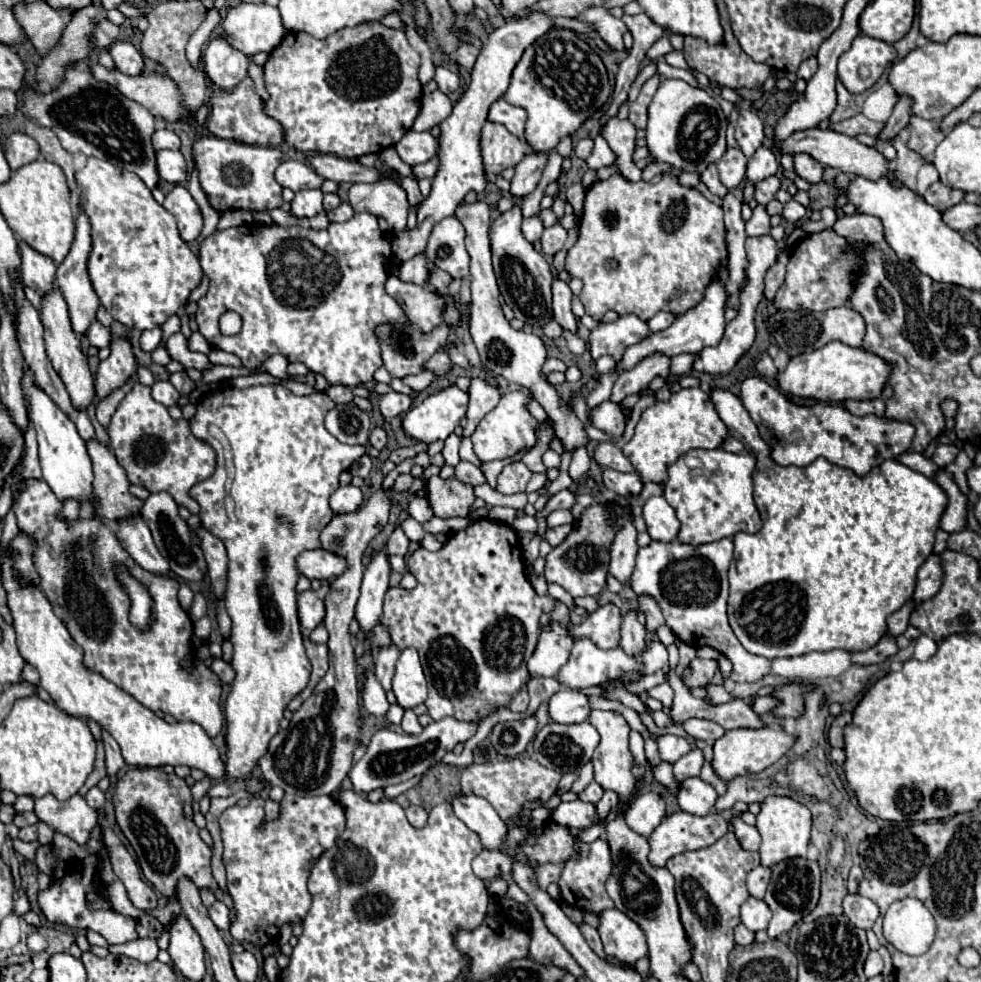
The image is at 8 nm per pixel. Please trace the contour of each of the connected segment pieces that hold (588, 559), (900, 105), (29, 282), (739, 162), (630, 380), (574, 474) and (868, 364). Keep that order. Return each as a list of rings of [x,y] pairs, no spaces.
[[[619,501],[613,503],[593,503],[589,505],[581,517],[575,521],[573,531],[565,537],[561,545],[557,545],[547,557],[545,557],[545,579],[547,583],[561,585],[571,597],[583,597],[583,595],[599,595],[605,589],[607,575],[609,575],[609,549],[615,539],[615,533],[619,529],[617,517],[611,511],[609,505],[621,505]]]
[[[903,95],[897,101],[897,105],[893,109],[893,115],[889,117],[889,121],[887,121],[887,125],[885,125],[883,133],[881,133],[881,139],[895,137],[909,123],[909,119],[911,119],[911,105],[913,105],[913,99],[907,97],[907,95]]]
[[[19,241],[21,253],[21,279],[25,287],[35,289],[39,295],[45,295],[53,287],[55,279],[55,263],[47,257],[29,247],[25,241]]]
[[[727,147],[727,151],[723,153],[723,157],[719,159],[717,163],[719,167],[719,177],[721,177],[721,183],[727,187],[727,189],[733,189],[733,187],[739,187],[745,179],[745,167],[747,167],[747,157],[735,149],[735,147]]]
[[[653,353],[645,359],[641,359],[633,369],[623,371],[613,387],[611,399],[615,403],[621,403],[629,393],[639,393],[643,387],[647,387],[655,377],[669,377],[669,365],[671,357],[663,353]]]
[[[583,447],[583,451],[575,451],[575,455],[573,455],[571,463],[569,463],[571,479],[583,479],[587,469],[589,469],[589,463],[591,463],[591,459],[589,459],[585,447]]]
[[[831,341],[821,349],[793,357],[777,375],[777,387],[799,399],[815,399],[819,403],[843,403],[849,399],[865,401],[881,397],[889,379],[891,365],[865,349],[849,347],[841,341]]]

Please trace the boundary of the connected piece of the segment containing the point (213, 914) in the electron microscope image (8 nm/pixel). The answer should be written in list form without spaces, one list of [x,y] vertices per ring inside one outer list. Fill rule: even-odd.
[[[215,901],[209,907],[209,917],[211,917],[211,921],[215,923],[217,929],[229,929],[229,925],[231,925],[229,923],[229,909],[221,901]]]

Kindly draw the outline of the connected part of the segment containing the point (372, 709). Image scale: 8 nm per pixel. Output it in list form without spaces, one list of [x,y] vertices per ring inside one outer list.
[[[373,673],[367,675],[367,679],[363,679],[363,699],[365,699],[367,713],[371,713],[371,715],[381,717],[389,709],[389,703],[385,699],[385,691]]]

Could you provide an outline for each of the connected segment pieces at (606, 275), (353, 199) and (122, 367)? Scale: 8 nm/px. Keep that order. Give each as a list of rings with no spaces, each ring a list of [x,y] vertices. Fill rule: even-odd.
[[[617,173],[605,181],[595,181],[587,189],[585,201],[587,211],[583,211],[579,239],[567,251],[565,269],[571,277],[583,281],[579,299],[585,305],[587,315],[601,321],[609,309],[617,315],[633,313],[639,319],[649,321],[657,311],[671,311],[667,305],[671,299],[681,297],[679,301],[685,303],[685,309],[699,303],[707,279],[711,279],[711,271],[715,271],[715,263],[719,263],[719,255],[727,251],[723,209],[719,205],[707,201],[697,189],[683,187],[673,173],[663,175],[657,183],[633,183]],[[609,259],[617,261],[615,269],[607,269]]]
[[[385,179],[379,183],[357,183],[349,189],[349,205],[357,213],[371,213],[375,217],[387,219],[389,227],[397,233],[407,227],[407,193],[399,183]]]
[[[115,337],[111,343],[111,355],[99,363],[95,373],[95,397],[97,401],[109,397],[111,391],[125,385],[135,373],[135,357],[127,339]]]

